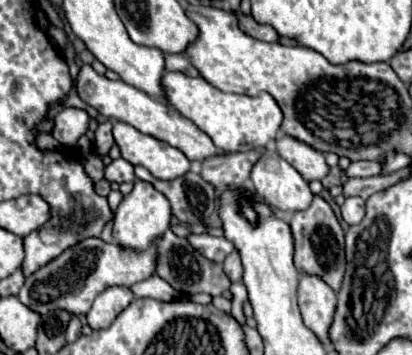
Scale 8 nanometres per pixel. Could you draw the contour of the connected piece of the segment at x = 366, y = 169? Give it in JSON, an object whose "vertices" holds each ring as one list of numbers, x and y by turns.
{"vertices":[[352,162,346,170,348,178,366,178,366,176,376,176,380,172,378,162]]}

